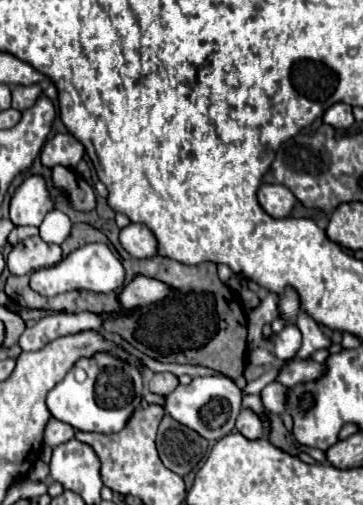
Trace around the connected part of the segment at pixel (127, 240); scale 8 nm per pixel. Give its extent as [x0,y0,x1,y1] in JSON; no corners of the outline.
[119,224,157,258]

